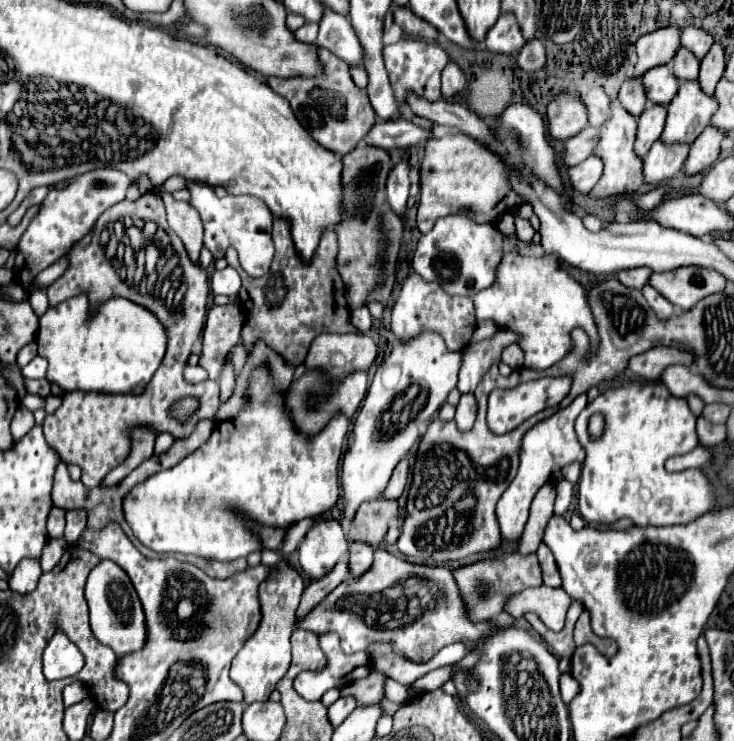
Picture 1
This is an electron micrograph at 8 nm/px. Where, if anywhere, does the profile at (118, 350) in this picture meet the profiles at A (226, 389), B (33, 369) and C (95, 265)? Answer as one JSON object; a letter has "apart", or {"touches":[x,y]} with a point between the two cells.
{"A":"apart","B":{"touches":[47,364]},"C":{"touches":[88,301]}}

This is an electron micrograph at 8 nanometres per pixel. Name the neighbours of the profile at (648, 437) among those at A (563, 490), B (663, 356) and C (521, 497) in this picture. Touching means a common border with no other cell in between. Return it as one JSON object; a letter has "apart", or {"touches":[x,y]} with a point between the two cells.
{"A":{"touches":[575,493]},"B":{"touches":[648,381]},"C":{"touches":[577,433]}}

